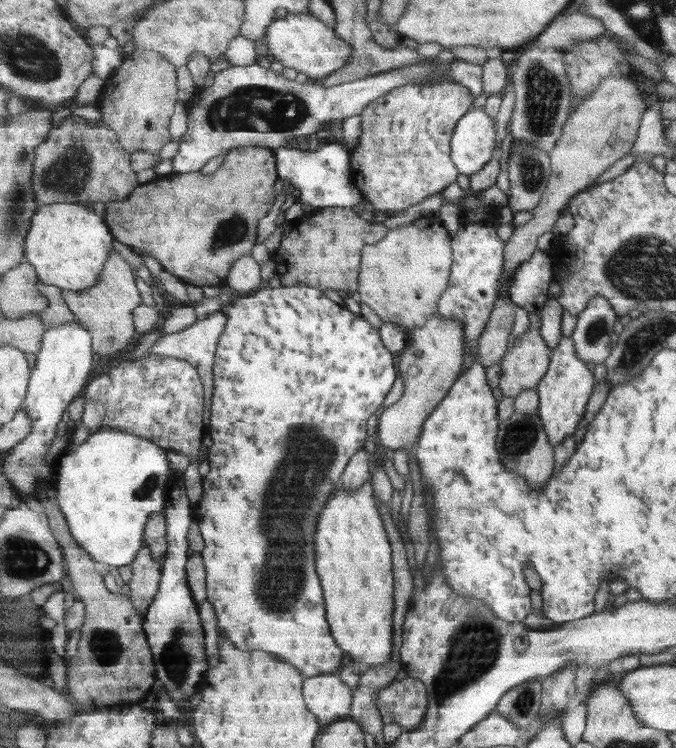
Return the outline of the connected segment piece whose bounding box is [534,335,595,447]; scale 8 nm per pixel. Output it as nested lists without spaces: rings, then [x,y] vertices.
[[[562,335],[557,346],[551,349],[547,370],[534,388],[538,396],[536,414],[541,421],[547,442],[552,447],[575,432],[577,423],[581,420],[583,412],[585,412],[585,404],[591,396],[594,382],[592,372],[585,367],[583,361],[576,357],[569,335]]]

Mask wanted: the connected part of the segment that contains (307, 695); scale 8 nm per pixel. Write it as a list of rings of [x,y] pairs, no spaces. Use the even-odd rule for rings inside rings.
[[[323,674],[304,680],[304,698],[308,709],[317,715],[322,727],[350,716],[352,692],[339,674]]]

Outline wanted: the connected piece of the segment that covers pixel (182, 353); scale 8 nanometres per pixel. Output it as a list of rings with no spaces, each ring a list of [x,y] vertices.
[[[225,310],[214,312],[203,320],[197,320],[196,323],[189,326],[187,329],[157,339],[149,349],[149,352],[145,353],[145,355],[165,355],[166,357],[185,359],[187,362],[197,367],[197,370],[200,372],[203,390],[205,390],[205,414],[203,414],[203,422],[205,422],[206,426],[209,424],[212,415],[213,392],[215,392],[213,378],[216,376],[214,373],[216,350],[218,349],[218,344],[220,344],[222,334],[224,334],[225,327],[228,326],[228,321],[229,318]]]

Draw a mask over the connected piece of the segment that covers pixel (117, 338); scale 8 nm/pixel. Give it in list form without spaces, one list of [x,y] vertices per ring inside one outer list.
[[[113,248],[111,251],[105,270],[93,288],[77,293],[64,291],[62,295],[76,320],[92,334],[93,352],[100,356],[109,356],[109,354],[125,350],[133,342],[135,334],[138,333],[133,322],[133,312],[138,306],[143,305],[143,302],[139,296],[139,288],[135,284],[133,268],[117,249]]]

